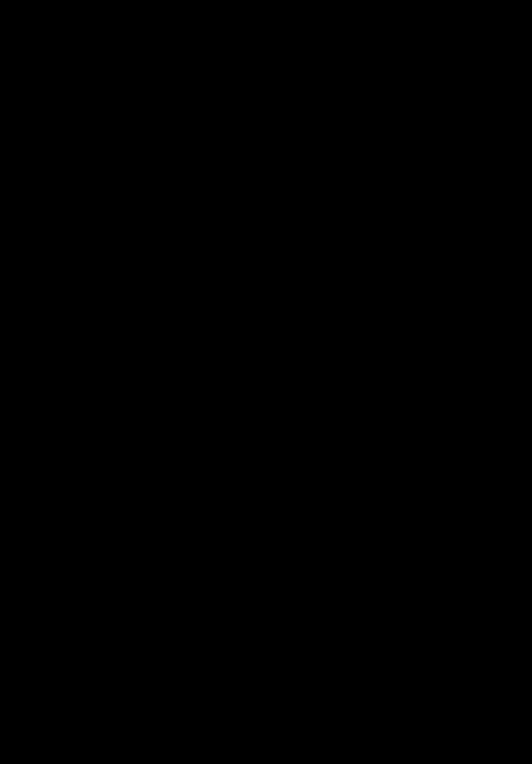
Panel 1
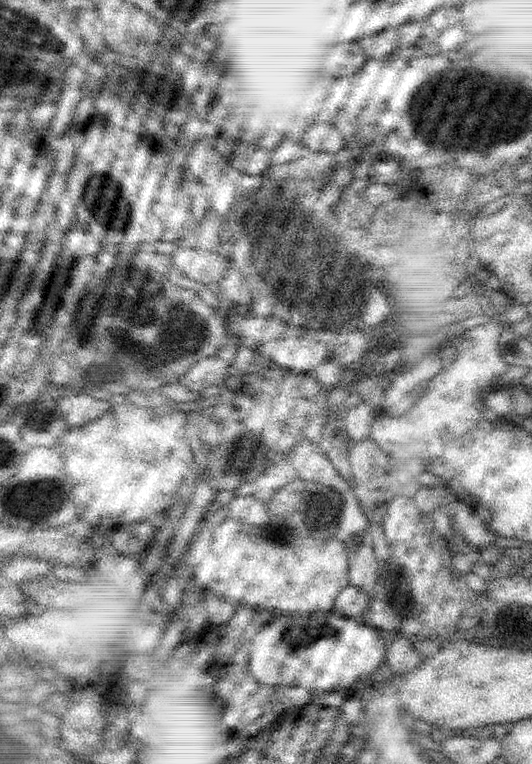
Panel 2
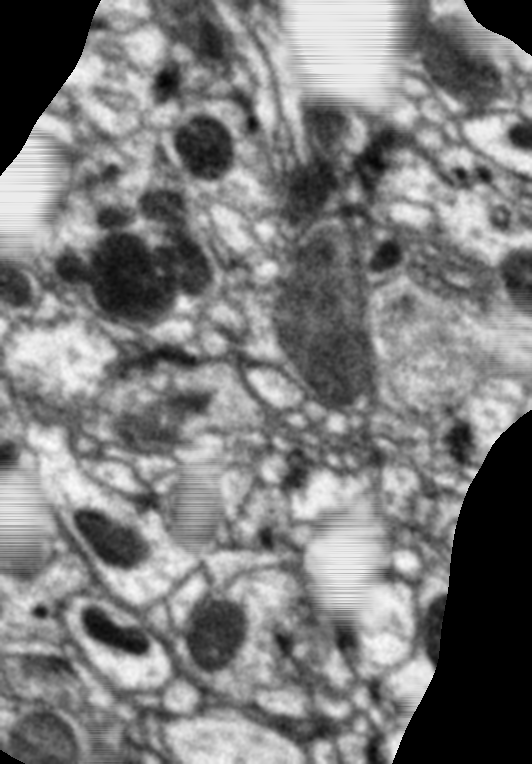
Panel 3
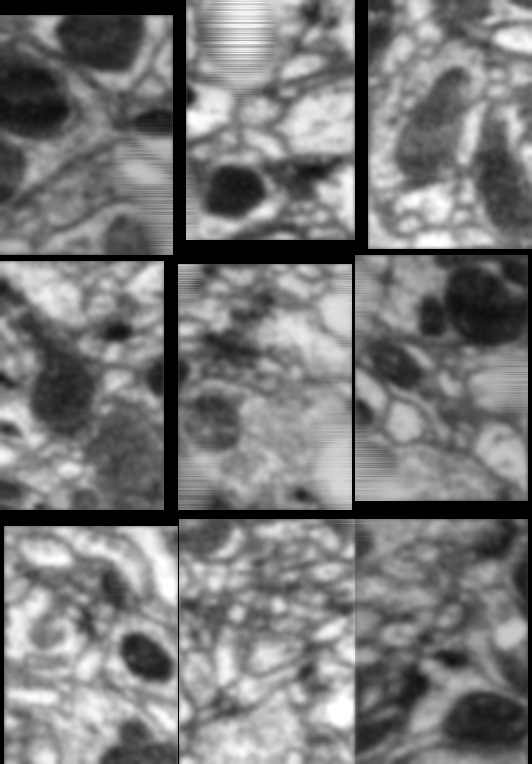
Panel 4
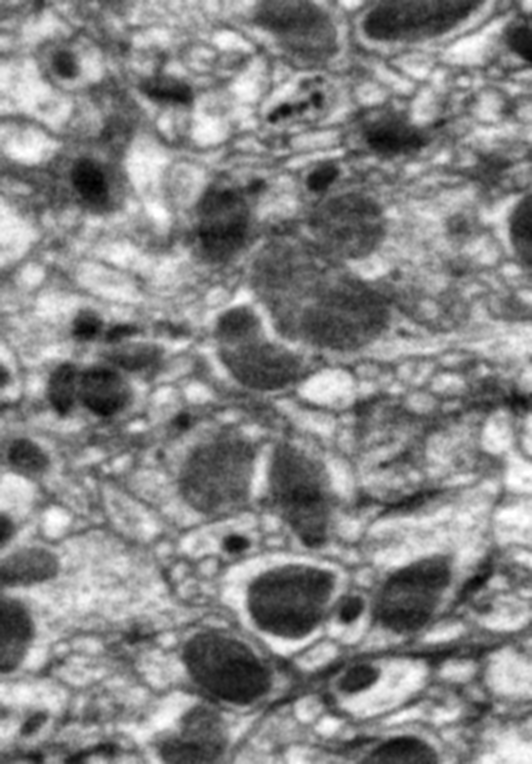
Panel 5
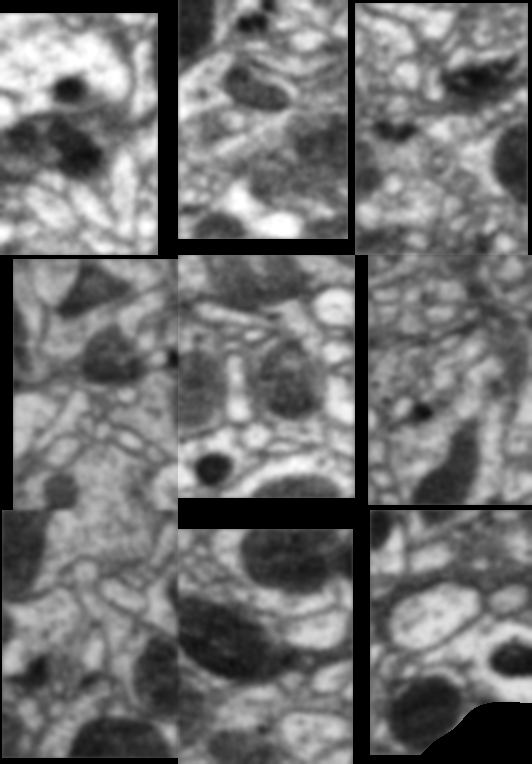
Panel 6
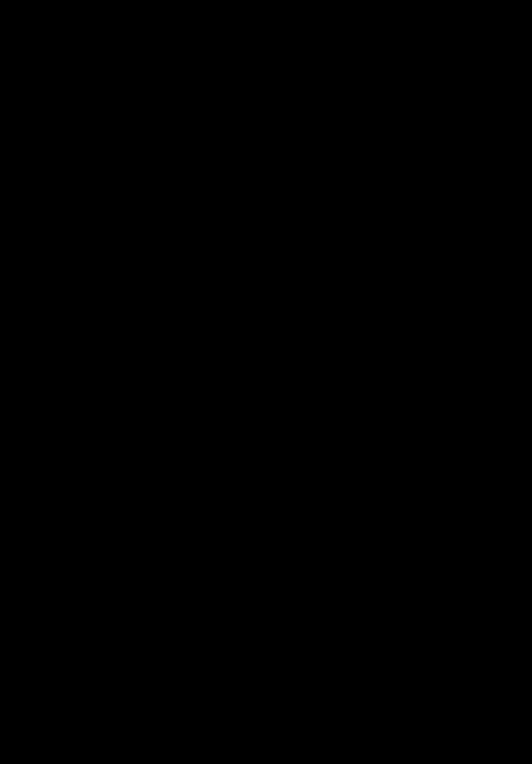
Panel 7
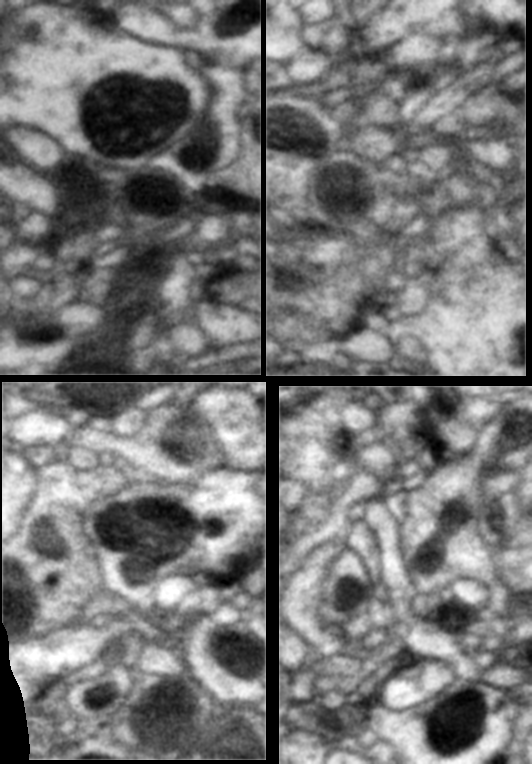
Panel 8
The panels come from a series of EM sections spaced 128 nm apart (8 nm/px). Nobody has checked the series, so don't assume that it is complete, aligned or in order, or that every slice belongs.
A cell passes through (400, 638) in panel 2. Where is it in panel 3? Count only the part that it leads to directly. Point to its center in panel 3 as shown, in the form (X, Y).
(183, 697)

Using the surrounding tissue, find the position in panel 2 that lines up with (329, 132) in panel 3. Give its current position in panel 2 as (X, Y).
(189, 113)

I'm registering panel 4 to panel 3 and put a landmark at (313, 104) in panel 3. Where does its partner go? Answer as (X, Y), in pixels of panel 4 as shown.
(7, 318)

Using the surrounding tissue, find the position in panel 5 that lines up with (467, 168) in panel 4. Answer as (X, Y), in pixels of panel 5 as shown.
(267, 507)

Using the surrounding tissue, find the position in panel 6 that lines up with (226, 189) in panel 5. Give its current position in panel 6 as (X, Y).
(204, 87)

